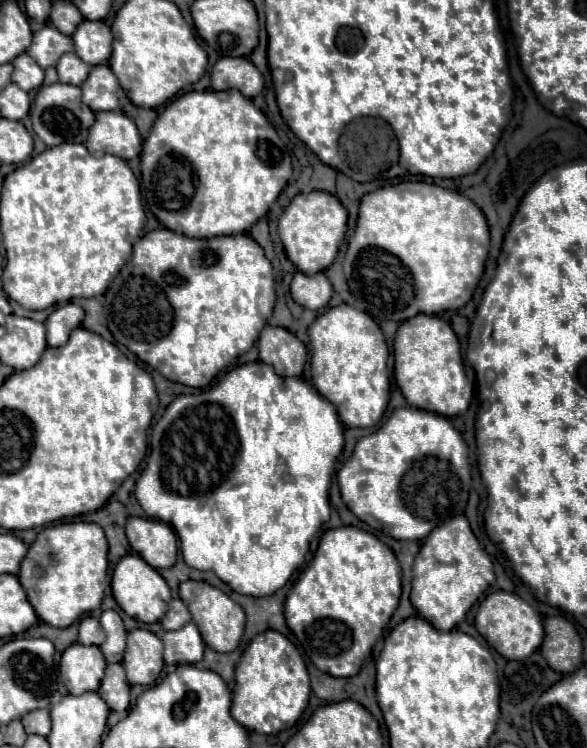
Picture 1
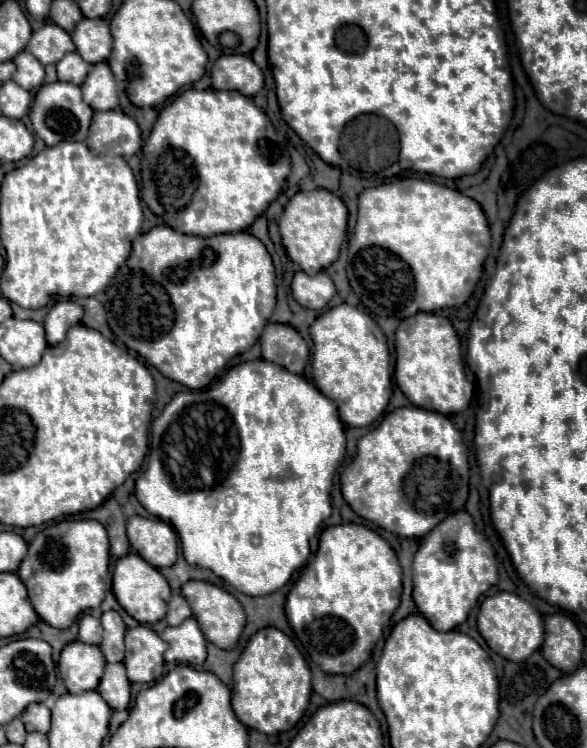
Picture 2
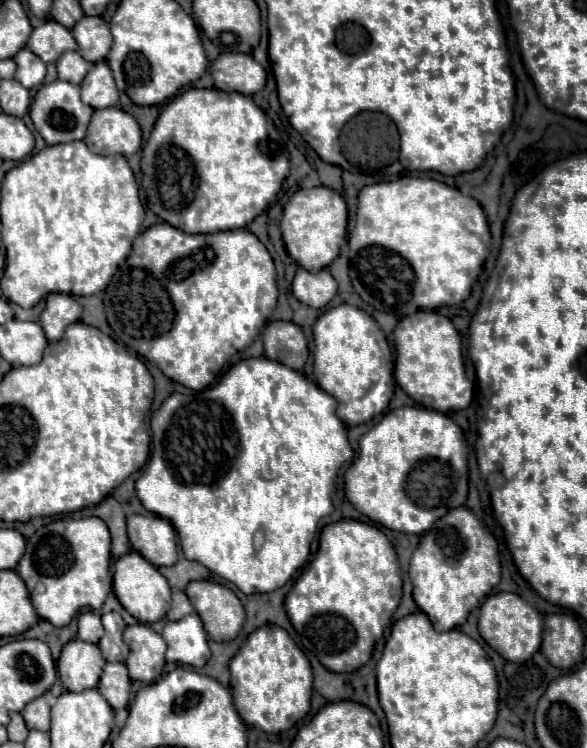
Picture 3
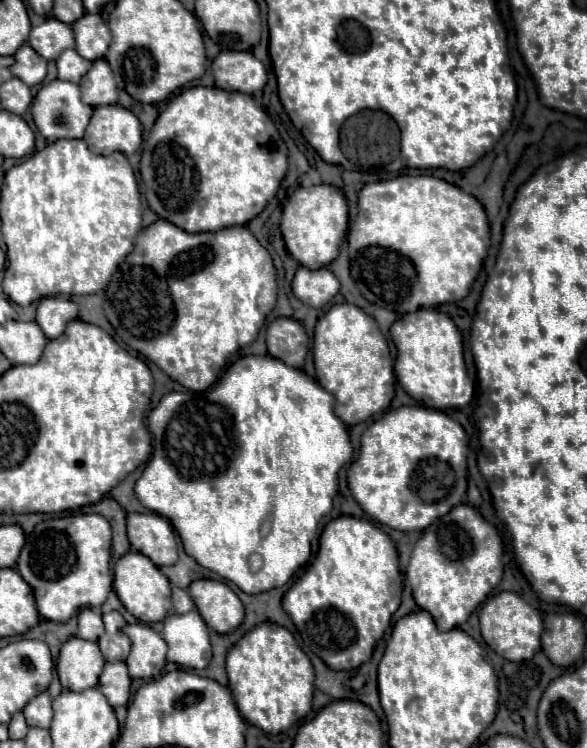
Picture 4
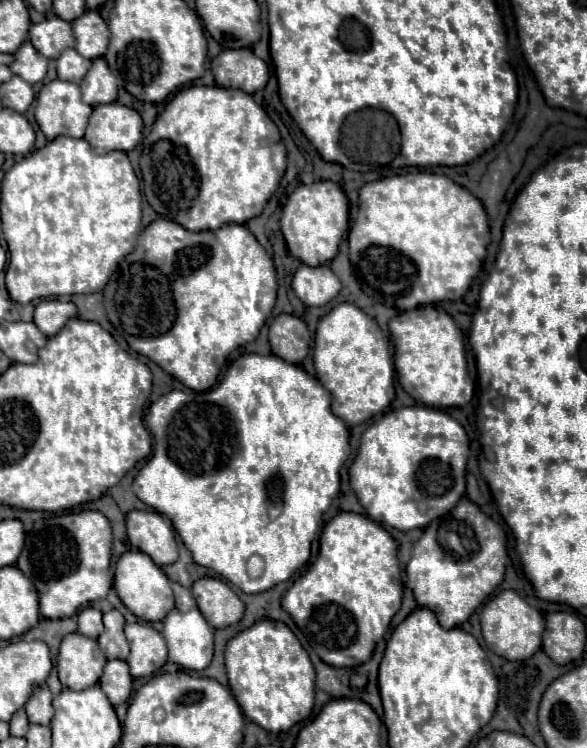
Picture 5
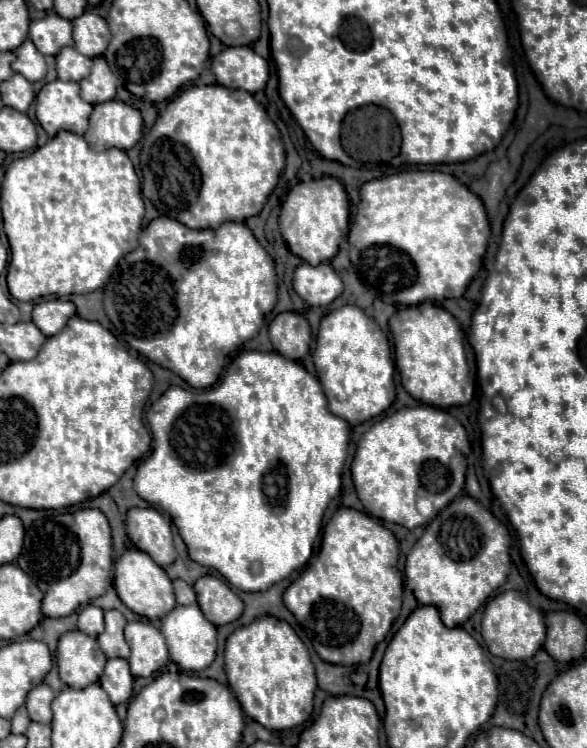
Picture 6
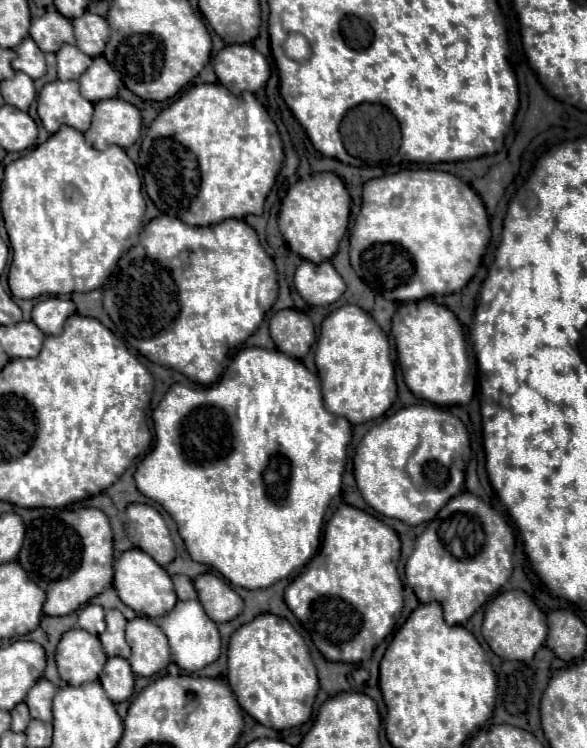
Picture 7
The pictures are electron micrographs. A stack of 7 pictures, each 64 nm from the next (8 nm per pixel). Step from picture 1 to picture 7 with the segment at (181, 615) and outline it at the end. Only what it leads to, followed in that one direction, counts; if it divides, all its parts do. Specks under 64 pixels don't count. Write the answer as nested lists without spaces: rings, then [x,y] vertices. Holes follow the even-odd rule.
[[[174,576],[172,582],[174,582],[174,590],[176,590],[178,600],[196,600],[196,590],[186,576]]]

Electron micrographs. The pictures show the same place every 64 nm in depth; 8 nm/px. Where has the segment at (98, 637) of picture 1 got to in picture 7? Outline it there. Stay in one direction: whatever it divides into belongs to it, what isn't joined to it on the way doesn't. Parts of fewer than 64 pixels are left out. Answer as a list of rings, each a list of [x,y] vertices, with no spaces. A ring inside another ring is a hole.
[[[86,604],[78,616],[78,626],[94,636],[100,636],[106,630],[104,622],[104,608],[98,604]]]

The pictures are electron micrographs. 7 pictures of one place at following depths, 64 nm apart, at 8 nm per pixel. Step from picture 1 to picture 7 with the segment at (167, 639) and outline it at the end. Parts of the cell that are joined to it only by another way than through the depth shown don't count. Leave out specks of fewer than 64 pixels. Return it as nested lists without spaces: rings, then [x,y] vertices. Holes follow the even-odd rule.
[[[198,600],[178,602],[172,612],[162,618],[162,632],[168,636],[172,660],[186,672],[198,672],[204,666],[212,664],[220,656],[220,634],[212,620],[208,620],[202,604]]]

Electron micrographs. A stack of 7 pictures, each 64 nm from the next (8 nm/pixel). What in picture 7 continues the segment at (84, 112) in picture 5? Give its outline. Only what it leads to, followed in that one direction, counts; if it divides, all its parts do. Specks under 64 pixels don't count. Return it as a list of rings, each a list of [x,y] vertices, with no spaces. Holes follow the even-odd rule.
[[[54,80],[38,94],[38,116],[50,134],[64,124],[86,132],[92,120],[92,104],[82,98],[78,82]]]

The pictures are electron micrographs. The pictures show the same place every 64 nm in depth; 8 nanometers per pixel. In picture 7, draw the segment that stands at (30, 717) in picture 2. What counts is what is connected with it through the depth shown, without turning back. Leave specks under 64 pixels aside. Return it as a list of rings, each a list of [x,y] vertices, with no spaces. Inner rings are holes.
[[[40,678],[28,692],[26,704],[30,708],[30,716],[42,722],[52,720],[52,698],[54,698],[54,684],[48,682],[46,678]]]

